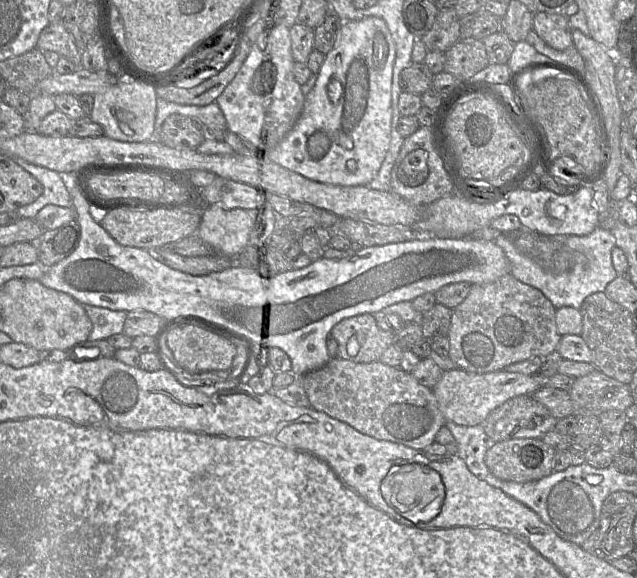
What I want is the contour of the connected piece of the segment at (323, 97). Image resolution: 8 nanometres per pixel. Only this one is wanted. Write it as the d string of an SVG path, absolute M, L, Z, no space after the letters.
M370 16L361 20L342 22L339 39L337 40L333 49L325 55L325 60L319 72L317 73L317 81L309 93L305 95L303 109L298 120L289 133L276 147L274 147L271 151L264 152L267 154L267 157L282 167L317 182L341 186L368 185L378 174L385 156L390 148L392 121L391 86L393 66L395 62L395 51L395 42L383 19Z

